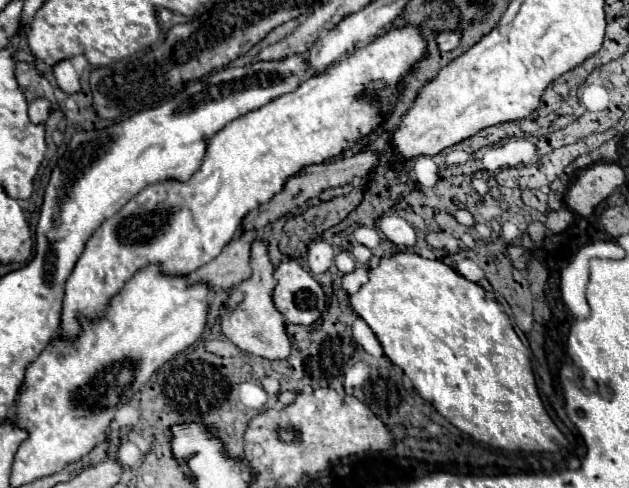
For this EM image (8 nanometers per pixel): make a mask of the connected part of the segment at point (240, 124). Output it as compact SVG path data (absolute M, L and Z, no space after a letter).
M414 26L392 28L370 44L356 48L348 58L334 64L330 72L306 78L294 92L278 96L260 110L254 110L222 128L208 140L202 166L190 176L188 182L180 184L166 180L144 188L138 196L124 204L120 212L108 218L88 240L86 250L74 266L74 272L66 280L58 338L76 340L76 336L80 336L84 330L82 316L88 320L100 320L100 316L104 316L108 310L112 296L116 296L140 268L154 264L166 276L188 276L196 268L208 264L208 260L216 258L234 238L242 218L278 194L290 176L298 174L304 166L318 164L340 154L362 136L370 134L392 108L394 96L400 90L400 80L406 76L406 72L410 72L420 56L426 56L426 42L420 30Z

